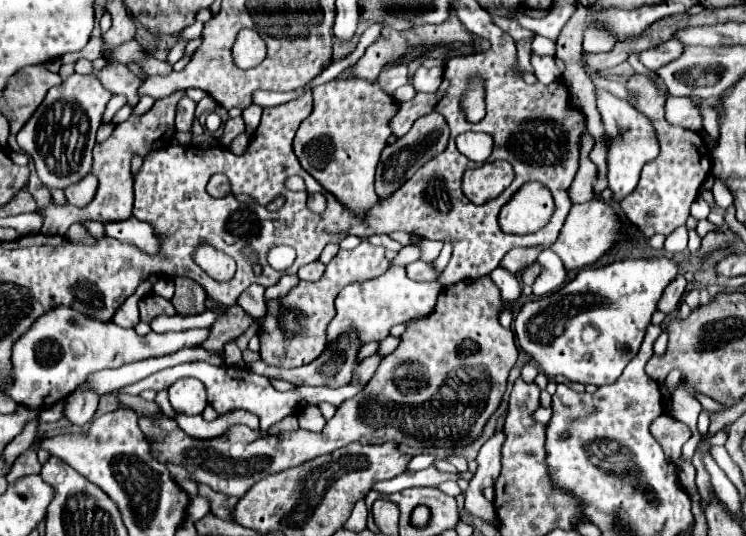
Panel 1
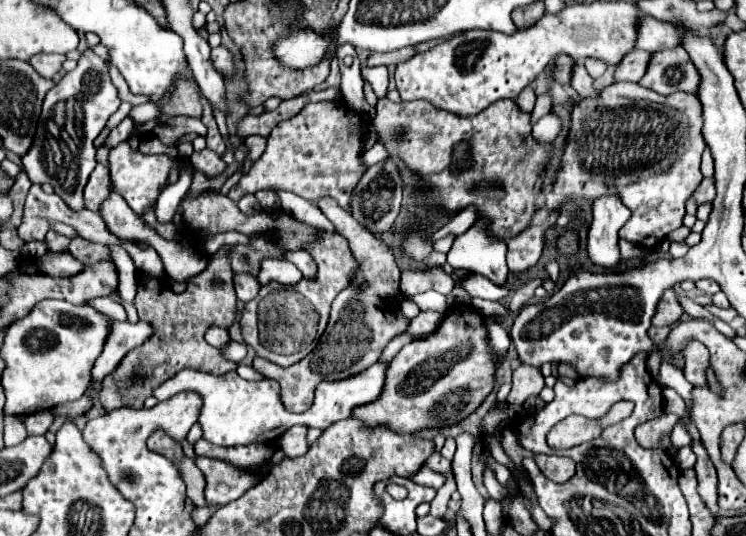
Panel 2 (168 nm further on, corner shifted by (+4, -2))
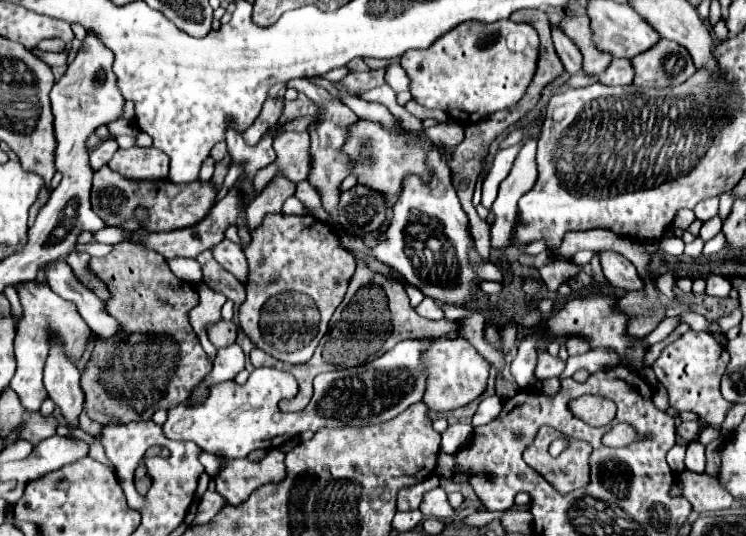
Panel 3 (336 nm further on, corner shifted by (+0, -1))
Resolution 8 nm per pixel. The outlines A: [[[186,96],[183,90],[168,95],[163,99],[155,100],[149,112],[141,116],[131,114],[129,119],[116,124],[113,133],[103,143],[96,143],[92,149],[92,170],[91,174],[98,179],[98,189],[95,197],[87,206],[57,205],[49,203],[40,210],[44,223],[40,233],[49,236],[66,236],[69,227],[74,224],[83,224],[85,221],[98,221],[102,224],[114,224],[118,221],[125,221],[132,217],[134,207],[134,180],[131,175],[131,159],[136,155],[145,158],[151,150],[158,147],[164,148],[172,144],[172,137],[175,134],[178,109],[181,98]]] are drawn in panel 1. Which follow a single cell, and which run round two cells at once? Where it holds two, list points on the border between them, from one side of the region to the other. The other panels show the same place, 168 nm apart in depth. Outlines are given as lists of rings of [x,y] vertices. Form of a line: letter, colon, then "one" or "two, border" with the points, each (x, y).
A: one

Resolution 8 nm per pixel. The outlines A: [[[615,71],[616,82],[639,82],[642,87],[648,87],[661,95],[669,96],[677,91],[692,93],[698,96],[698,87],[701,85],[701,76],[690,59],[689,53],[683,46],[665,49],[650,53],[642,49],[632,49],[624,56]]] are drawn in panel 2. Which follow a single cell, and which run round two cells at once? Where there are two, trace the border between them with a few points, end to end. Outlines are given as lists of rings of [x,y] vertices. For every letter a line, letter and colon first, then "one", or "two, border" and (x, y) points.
A: two, border (653, 53), (649, 57), (648, 65), (638, 81)

